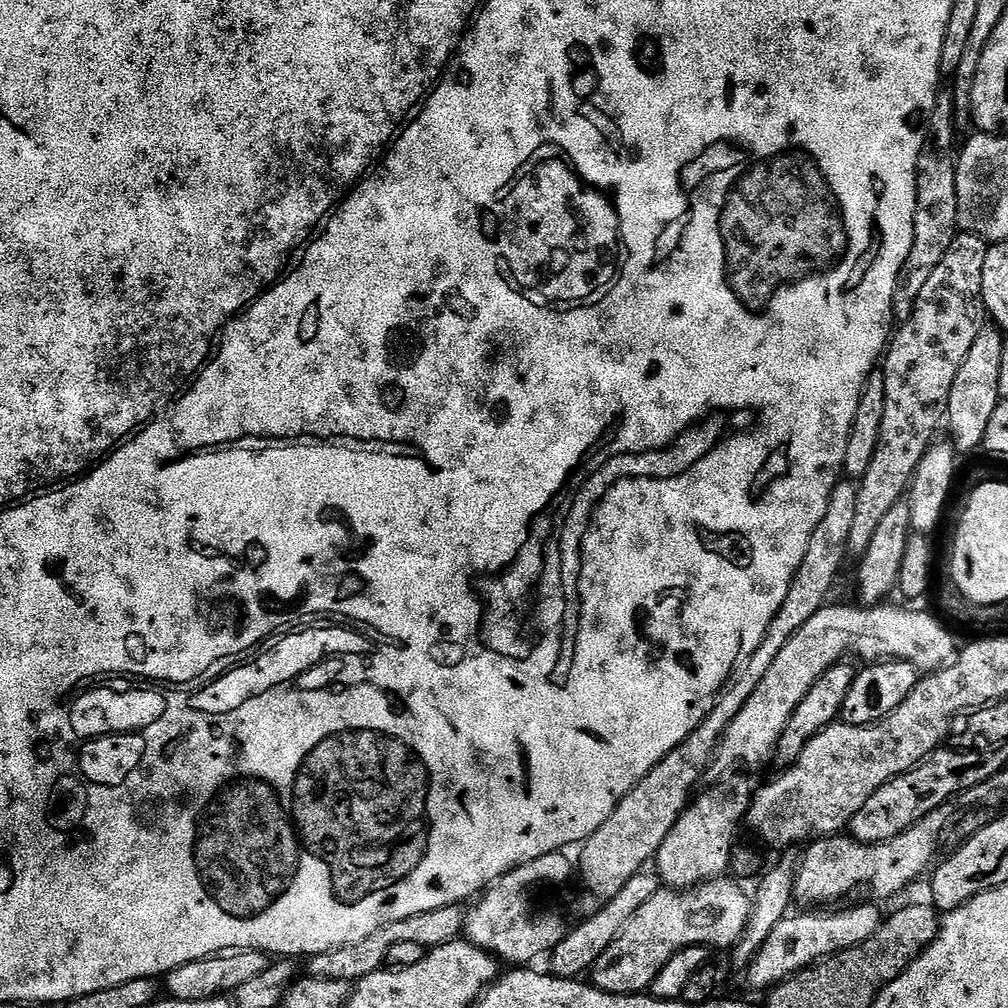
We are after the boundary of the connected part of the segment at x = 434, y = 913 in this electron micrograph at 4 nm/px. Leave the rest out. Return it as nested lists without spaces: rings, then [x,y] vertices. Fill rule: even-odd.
[[[459,904],[442,906],[438,910],[430,910],[426,914],[414,914],[410,918],[402,918],[402,922],[390,922],[390,926],[382,926],[382,930],[374,930],[370,938],[362,938],[362,942],[350,942],[346,946],[338,946],[334,950],[326,950],[322,954],[311,957],[307,961],[307,975],[313,980],[346,980],[357,982],[374,974],[379,968],[388,964],[388,955],[394,946],[401,942],[414,942],[425,950],[431,950],[448,944],[452,940],[464,936],[466,923],[465,909]]]

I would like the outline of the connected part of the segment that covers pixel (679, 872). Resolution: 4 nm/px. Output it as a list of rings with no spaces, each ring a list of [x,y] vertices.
[[[728,774],[717,779],[716,785],[709,792],[702,793],[700,797],[697,795],[682,812],[654,857],[654,871],[659,876],[661,885],[672,890],[687,890],[695,888],[697,884],[705,884],[707,880],[721,879],[731,869],[732,850],[738,844],[736,835],[739,834],[740,828],[742,832],[742,825],[745,823],[754,795],[754,784],[746,777],[736,775],[744,774]]]

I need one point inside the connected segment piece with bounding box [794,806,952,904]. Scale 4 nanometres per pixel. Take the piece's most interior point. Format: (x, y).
(834, 866)

